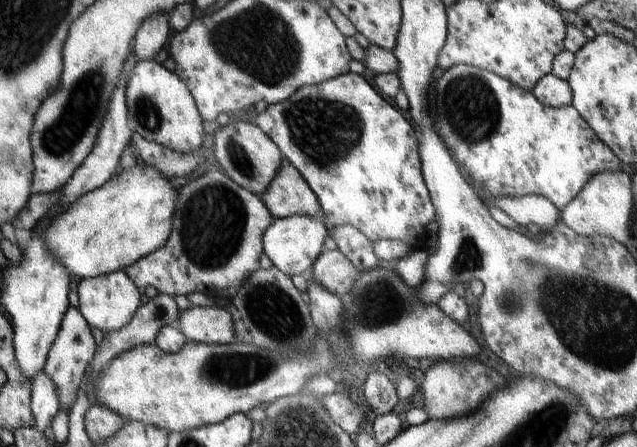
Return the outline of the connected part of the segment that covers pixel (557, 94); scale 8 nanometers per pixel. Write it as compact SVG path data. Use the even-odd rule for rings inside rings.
M552 73L541 77L531 92L542 105L553 108L570 106L573 100L567 80L560 79Z

